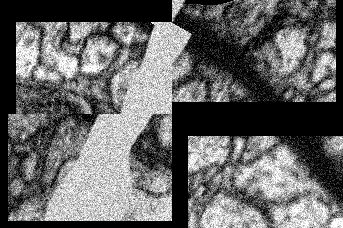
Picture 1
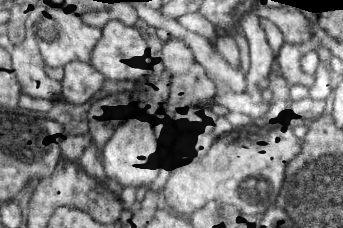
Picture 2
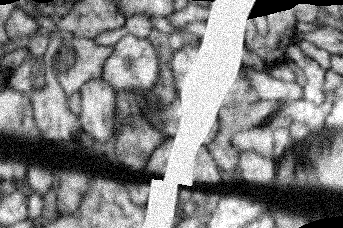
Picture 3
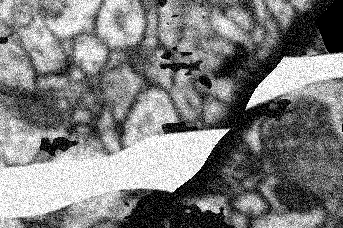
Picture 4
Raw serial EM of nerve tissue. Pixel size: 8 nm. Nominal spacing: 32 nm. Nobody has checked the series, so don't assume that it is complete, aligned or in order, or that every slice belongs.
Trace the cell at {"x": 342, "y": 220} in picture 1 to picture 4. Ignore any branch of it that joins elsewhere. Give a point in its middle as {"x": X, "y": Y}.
{"x": 253, "y": 203}

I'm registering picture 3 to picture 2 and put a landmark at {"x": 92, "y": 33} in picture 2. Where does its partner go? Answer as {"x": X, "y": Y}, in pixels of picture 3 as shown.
{"x": 104, "y": 50}

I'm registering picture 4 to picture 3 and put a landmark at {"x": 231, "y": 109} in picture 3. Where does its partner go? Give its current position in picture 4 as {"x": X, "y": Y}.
{"x": 183, "y": 38}

